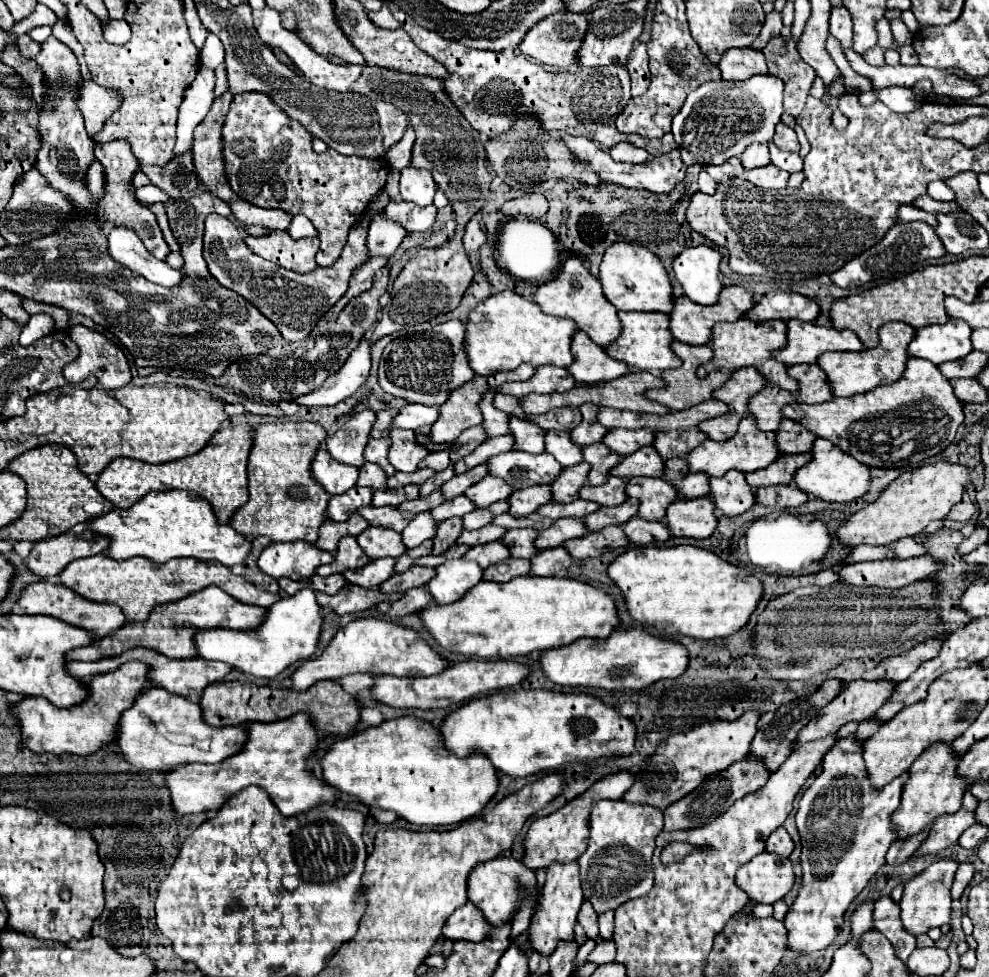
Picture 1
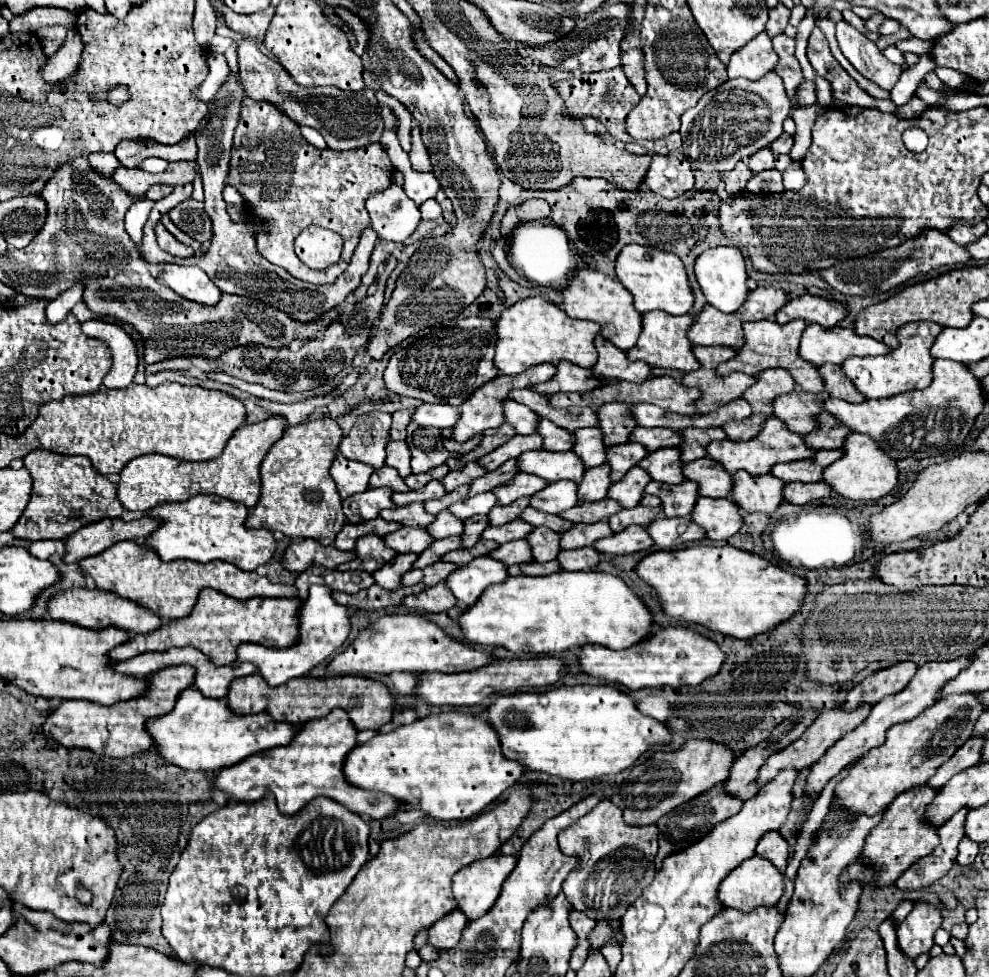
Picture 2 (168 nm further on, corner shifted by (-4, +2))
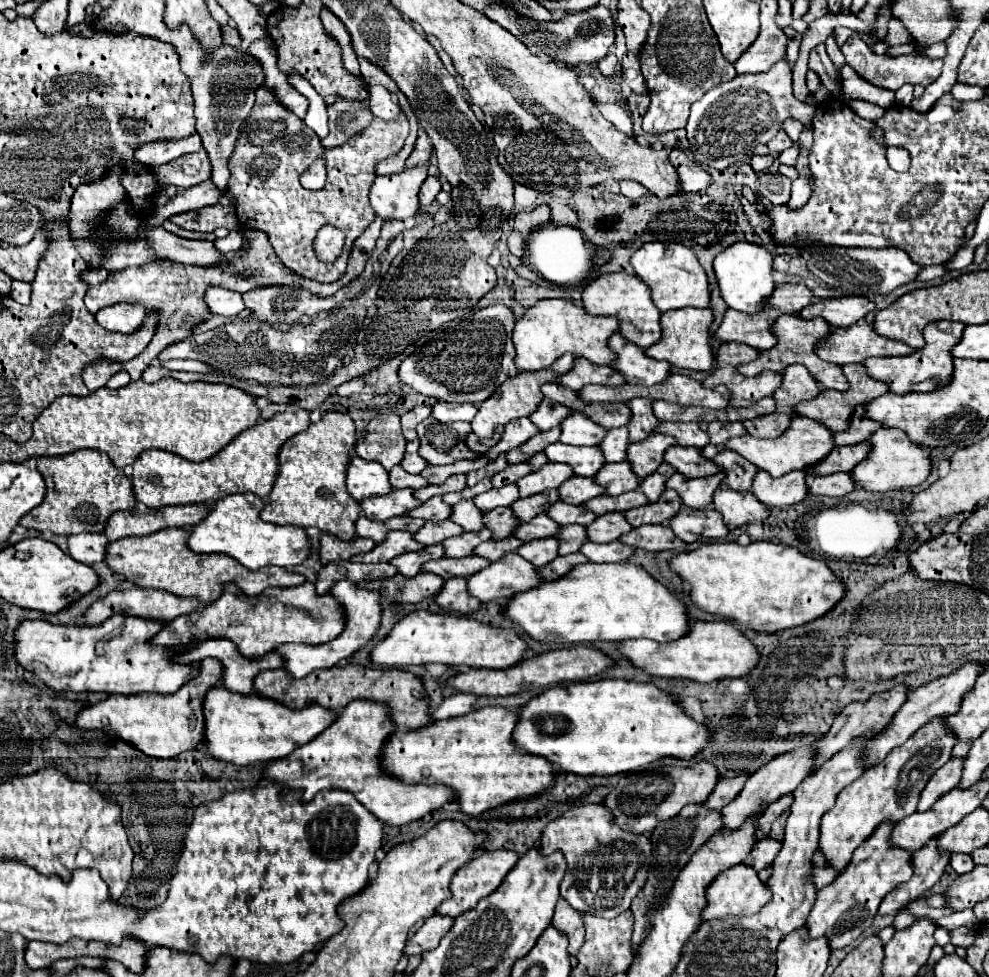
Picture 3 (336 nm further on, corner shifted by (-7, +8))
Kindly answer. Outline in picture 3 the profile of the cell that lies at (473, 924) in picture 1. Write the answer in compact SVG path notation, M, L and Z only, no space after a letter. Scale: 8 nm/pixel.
M433 915L431 919L427 919L421 929L407 941L407 947L403 949L407 957L411 955L421 955L425 951L431 951L437 947L437 943L445 937L445 933L451 929L453 925L453 917L441 917L441 915Z

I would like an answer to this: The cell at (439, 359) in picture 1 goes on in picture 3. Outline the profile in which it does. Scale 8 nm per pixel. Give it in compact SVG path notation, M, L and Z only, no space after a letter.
M489 305L451 319L421 337L415 351L401 363L399 377L415 391L439 401L481 403L489 399L497 387L503 385L503 381L519 373L515 367L515 347L511 341L513 327L515 315L503 305Z

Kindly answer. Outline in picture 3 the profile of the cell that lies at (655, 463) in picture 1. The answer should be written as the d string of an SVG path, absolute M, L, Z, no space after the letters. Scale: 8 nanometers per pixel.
M673 445L665 453L665 463L673 465L679 473L685 477L707 477L721 471L719 465L715 465L711 459L705 459L701 455L699 447L681 447Z

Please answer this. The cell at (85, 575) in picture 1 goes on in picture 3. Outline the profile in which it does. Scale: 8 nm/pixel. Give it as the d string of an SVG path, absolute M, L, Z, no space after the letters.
M163 529L145 537L123 537L119 541L109 543L105 563L115 573L125 575L127 581L135 583L137 587L161 589L177 597L197 597L203 599L203 603L213 603L223 593L225 583L237 583L241 591L249 597L259 595L267 587L295 587L305 583L303 575L283 567L271 565L251 571L223 553L199 555L189 549L187 539L189 539L187 529Z

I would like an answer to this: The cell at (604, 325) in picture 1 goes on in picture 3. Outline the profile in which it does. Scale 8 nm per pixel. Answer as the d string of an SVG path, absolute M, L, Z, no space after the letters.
M609 273L595 281L589 281L589 285L583 289L583 307L591 315L617 317L619 333L641 349L647 349L661 339L661 311L651 299L651 289L647 289L647 283L643 283L643 279L639 279L637 275Z

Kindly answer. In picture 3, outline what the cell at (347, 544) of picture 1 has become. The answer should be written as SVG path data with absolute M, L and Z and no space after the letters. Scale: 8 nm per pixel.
M391 531L383 543L379 543L373 551L355 555L351 561L359 563L383 563L391 561L397 555L403 555L407 551L421 551L425 545L417 543L409 531Z

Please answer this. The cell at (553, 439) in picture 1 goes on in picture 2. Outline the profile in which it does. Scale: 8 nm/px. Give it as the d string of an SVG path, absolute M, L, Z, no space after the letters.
M576 429L574 433L576 445L572 445L572 453L576 453L586 467L596 467L606 461L606 445L602 443L600 429Z

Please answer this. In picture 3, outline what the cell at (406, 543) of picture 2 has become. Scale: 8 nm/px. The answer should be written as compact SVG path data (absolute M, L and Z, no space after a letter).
M447 519L447 521L427 521L413 537L419 539L419 543L423 543L423 545L437 545L437 543L443 543L445 539L461 535L461 533L463 533L463 527L459 527L457 523Z

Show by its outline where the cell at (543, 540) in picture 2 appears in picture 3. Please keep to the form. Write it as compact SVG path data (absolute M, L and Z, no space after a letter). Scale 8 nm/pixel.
M565 525L565 527L561 527L557 541L559 541L559 555L575 553L587 541L585 527L583 525Z

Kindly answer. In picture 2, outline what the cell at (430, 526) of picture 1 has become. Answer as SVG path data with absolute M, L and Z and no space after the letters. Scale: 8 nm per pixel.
M442 511L436 515L436 521L432 521L432 525L428 525L428 533L432 533L434 539L444 539L444 537L452 537L452 535L460 535L462 533L462 521L456 519L450 511Z

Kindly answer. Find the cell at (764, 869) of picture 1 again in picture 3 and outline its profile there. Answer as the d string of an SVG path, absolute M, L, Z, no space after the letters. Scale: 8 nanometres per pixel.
M743 863L719 873L717 879L713 879L711 885L707 887L705 895L707 895L707 907L703 909L701 921L721 919L725 915L753 915L771 899L771 891L767 891L767 885L759 881L755 869Z

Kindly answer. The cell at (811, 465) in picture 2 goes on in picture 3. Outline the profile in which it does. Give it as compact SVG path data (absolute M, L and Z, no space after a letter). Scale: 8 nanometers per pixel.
M857 443L857 445L847 445L847 447L835 447L817 467L807 469L807 473L817 473L817 475L831 475L831 473L849 473L855 469L855 463L861 463L867 457L867 451L871 451L871 445Z

